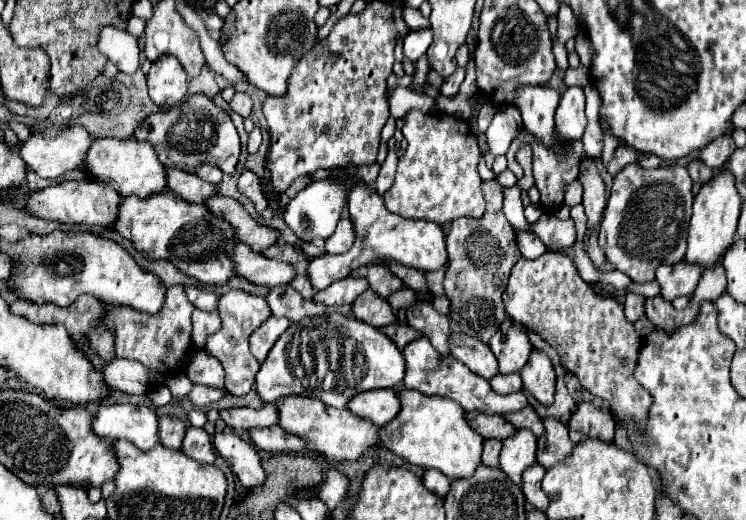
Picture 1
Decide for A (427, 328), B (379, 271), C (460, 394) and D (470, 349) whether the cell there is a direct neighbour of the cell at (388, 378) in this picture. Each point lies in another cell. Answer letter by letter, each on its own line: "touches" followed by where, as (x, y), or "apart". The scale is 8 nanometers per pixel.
A: apart
B: apart
C: touches (405, 367)
D: apart

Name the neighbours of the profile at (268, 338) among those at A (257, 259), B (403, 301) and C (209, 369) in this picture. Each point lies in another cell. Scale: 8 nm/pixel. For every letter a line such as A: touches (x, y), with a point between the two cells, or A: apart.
A: apart
B: apart
C: apart

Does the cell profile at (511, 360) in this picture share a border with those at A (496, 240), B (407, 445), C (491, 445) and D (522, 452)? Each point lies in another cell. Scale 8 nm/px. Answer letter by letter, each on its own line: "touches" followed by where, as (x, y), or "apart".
A: touches (493, 335)
B: apart
C: apart
D: apart

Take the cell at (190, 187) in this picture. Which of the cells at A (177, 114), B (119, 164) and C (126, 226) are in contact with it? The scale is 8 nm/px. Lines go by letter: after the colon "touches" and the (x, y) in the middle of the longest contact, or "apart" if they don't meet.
A: touches (180, 169)
B: touches (165, 178)
C: touches (184, 199)

